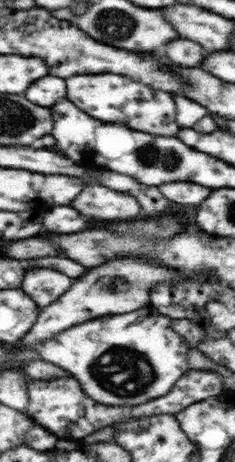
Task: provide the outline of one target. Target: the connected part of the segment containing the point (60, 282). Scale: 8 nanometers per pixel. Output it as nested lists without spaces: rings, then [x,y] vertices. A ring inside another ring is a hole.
[[[35,269],[25,275],[25,281],[21,289],[34,298],[35,303],[42,309],[49,305],[53,299],[61,297],[69,287],[73,279],[65,277],[59,271],[53,269]]]

